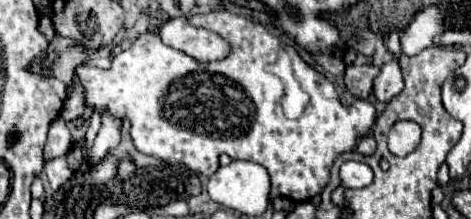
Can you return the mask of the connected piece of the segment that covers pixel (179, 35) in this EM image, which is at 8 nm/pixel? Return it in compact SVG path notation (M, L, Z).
M171 18L159 30L159 36L163 44L167 44L173 50L185 52L187 56L193 56L193 60L213 62L213 60L225 60L225 56L229 56L227 40L221 40L221 36L205 28L191 26L187 18Z

